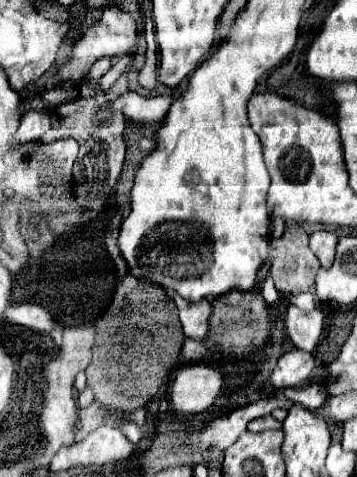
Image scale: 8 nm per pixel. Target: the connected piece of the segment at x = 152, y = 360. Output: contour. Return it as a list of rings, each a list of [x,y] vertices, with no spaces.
[[[127,275],[119,283],[109,309],[95,323],[93,355],[85,371],[87,387],[93,391],[95,401],[117,419],[145,409],[163,387],[173,365],[177,365],[183,339],[185,335],[173,299],[159,285]]]

